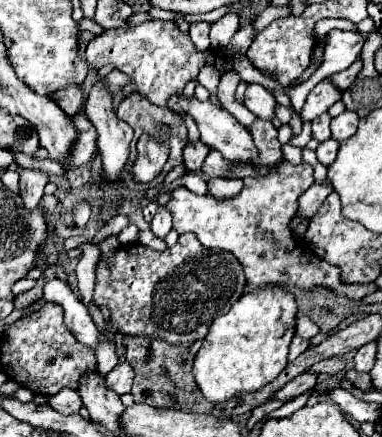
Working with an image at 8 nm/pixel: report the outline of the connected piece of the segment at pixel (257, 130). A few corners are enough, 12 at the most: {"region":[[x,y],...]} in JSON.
{"region":[[257,120],[247,130],[259,150],[243,164],[273,166],[283,160],[277,130]]}

